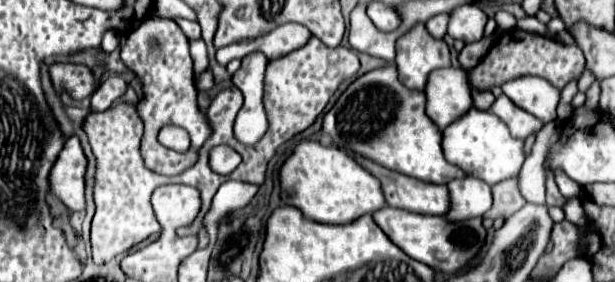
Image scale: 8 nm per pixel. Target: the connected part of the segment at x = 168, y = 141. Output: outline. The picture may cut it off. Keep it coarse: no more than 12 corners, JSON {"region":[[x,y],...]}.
{"region":[[168,124],[157,136],[158,142],[176,152],[190,148],[184,128]]}

